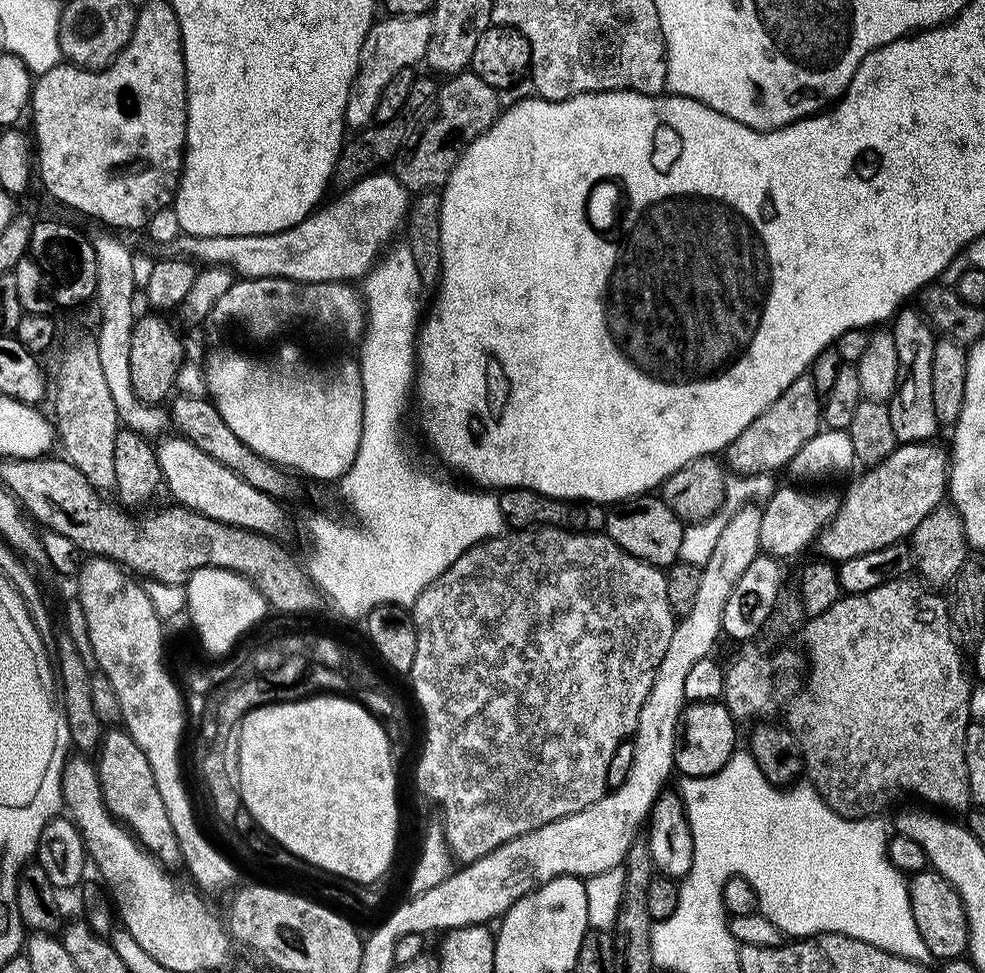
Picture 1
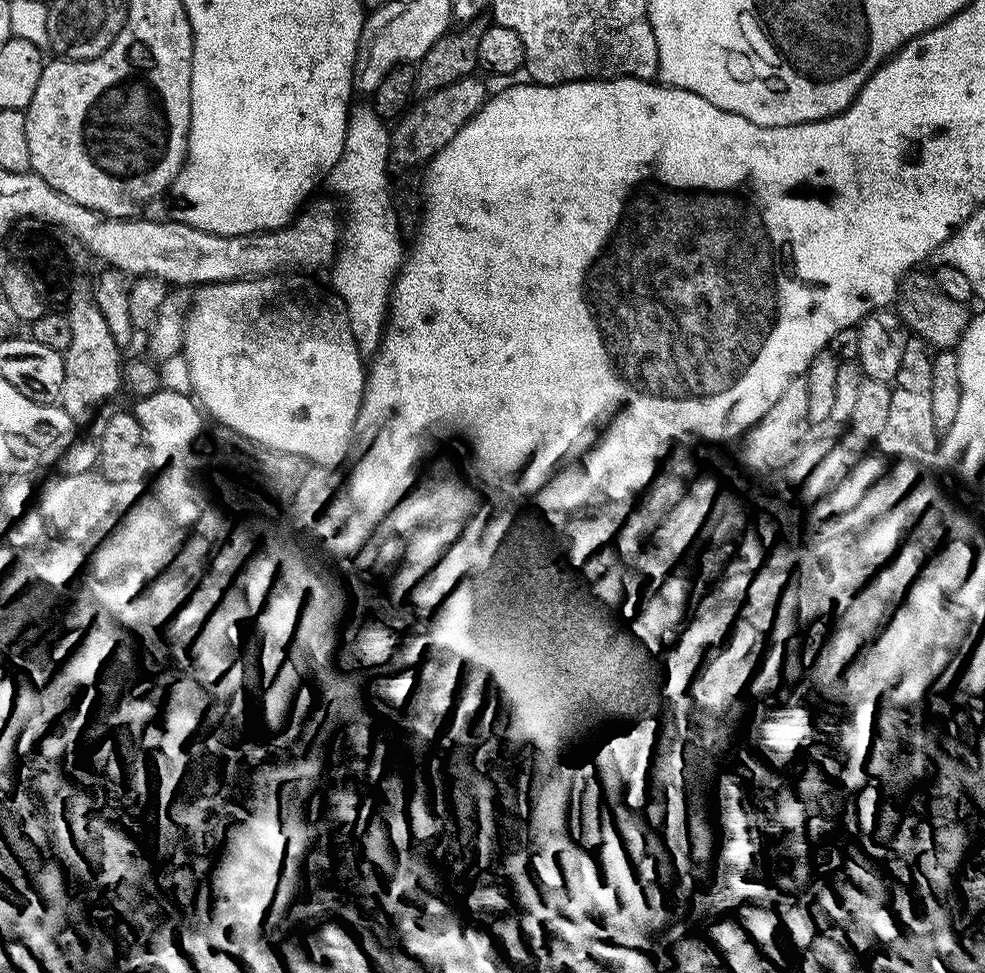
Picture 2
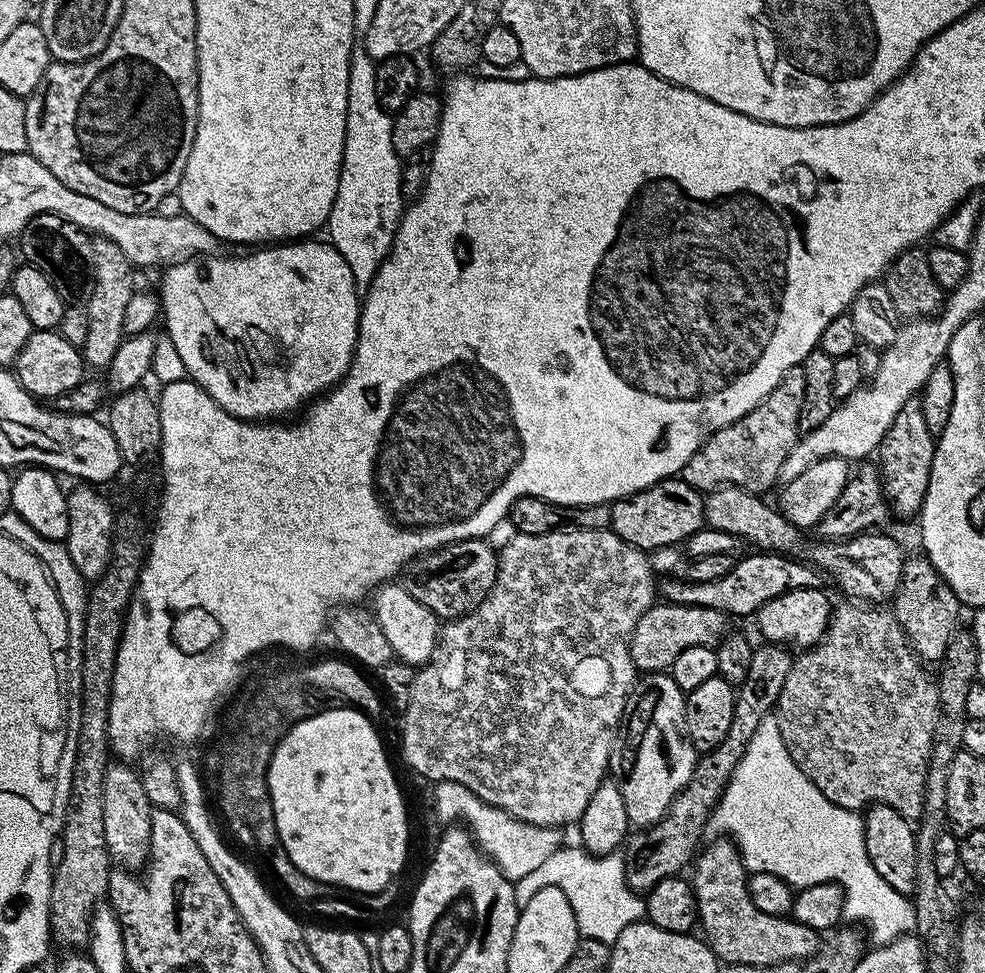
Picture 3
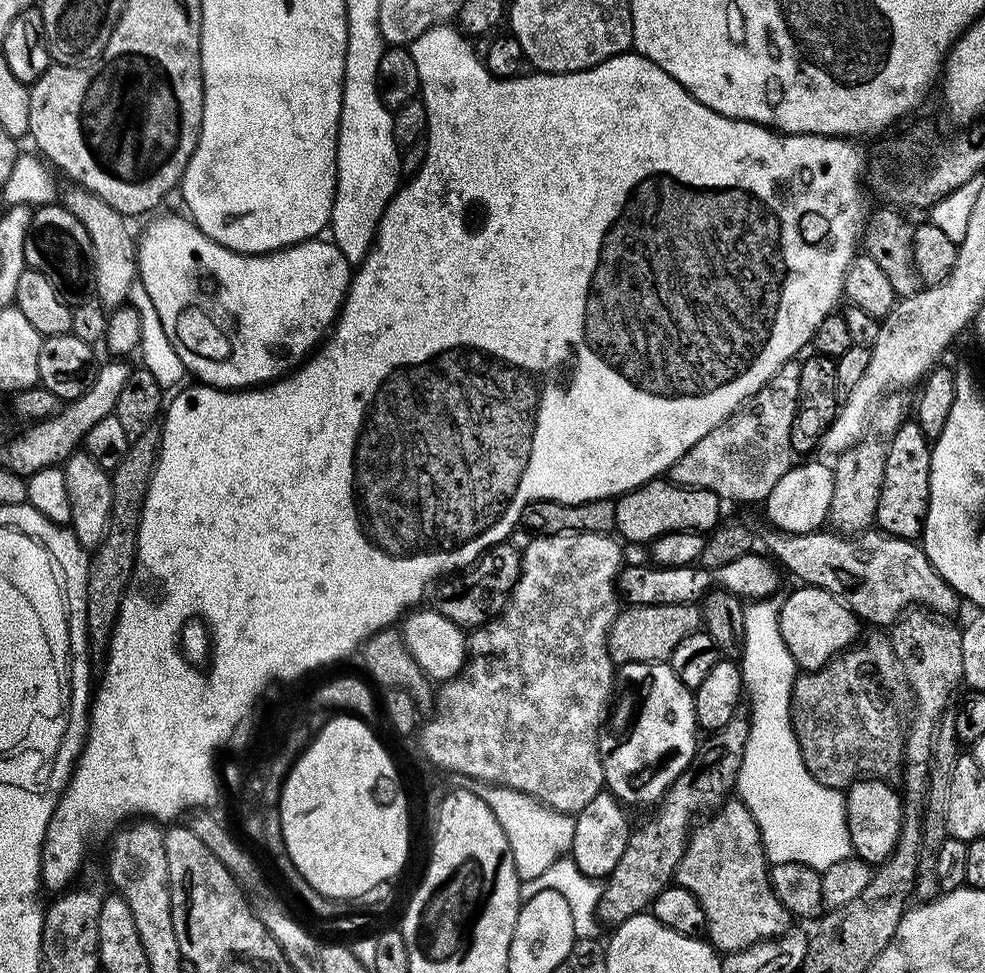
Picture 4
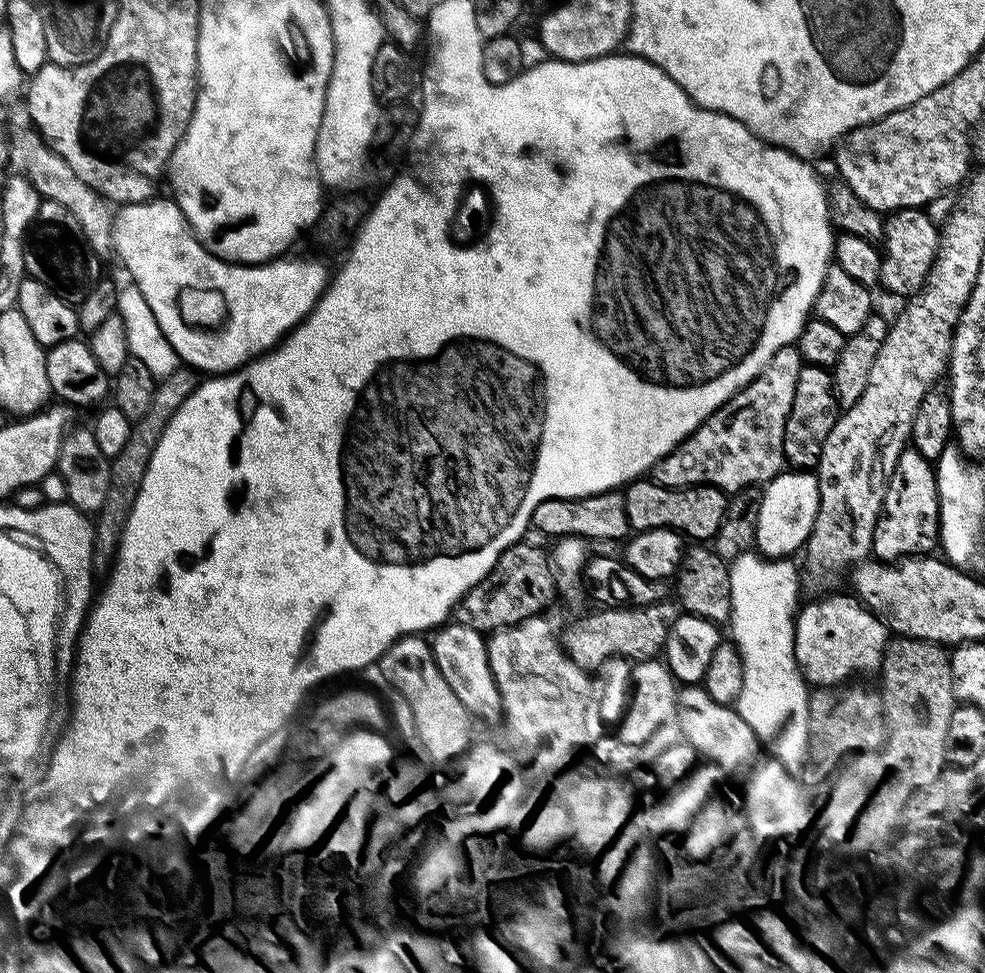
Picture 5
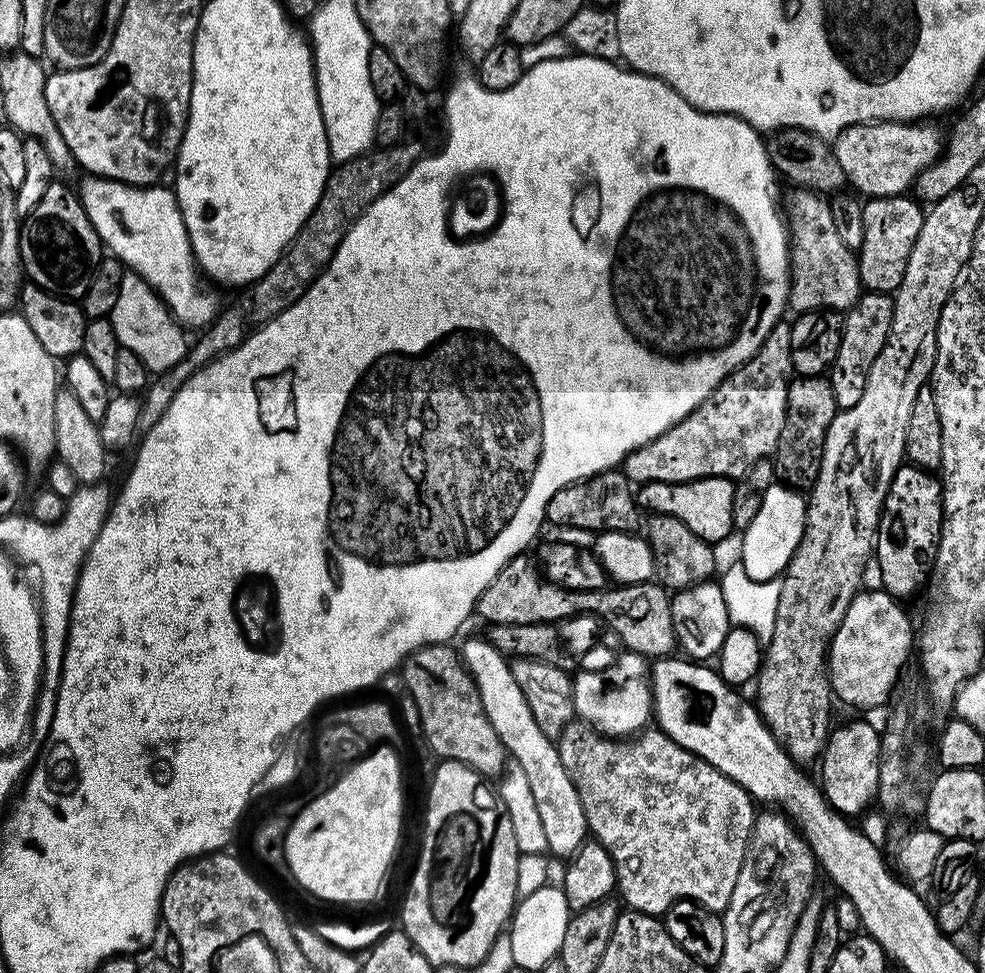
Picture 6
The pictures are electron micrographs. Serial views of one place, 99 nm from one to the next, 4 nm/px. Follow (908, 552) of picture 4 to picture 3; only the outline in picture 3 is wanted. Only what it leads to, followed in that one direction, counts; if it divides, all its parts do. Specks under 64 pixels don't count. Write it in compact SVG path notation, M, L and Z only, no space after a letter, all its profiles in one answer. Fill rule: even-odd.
M729 484L723 488L715 488L713 492L704 496L705 525L714 530L722 530L726 534L734 534L742 542L748 543L749 540L753 544L751 547L756 550L778 552L793 558L803 557L805 533L792 525L783 512L773 505L772 509L764 499L763 495L747 492ZM869 530L848 540L817 539L817 544L808 548L807 559L845 592L845 597L856 602L888 602L896 595L906 552L892 536L883 536L883 531Z

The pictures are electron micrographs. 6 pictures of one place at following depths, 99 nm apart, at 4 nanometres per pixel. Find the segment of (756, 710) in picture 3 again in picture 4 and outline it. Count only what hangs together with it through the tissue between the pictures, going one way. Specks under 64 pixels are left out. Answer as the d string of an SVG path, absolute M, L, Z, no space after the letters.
M741 706L726 726L717 732L707 733L699 741L687 770L664 793L664 799L655 809L657 812L637 832L635 829L629 835L626 850L622 850L622 858L618 858L618 866L614 866L602 888L598 916L603 923L605 920L609 926L617 926L632 915L651 909L654 898L673 883L676 867L678 862L682 862L689 835L697 823L696 816L715 812L726 798L733 795L744 761L749 715L749 709Z

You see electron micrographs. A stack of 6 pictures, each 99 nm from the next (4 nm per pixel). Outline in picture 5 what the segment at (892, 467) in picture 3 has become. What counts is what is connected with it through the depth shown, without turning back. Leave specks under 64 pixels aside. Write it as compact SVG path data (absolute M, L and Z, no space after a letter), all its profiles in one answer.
M906 446L902 454L898 454L898 466L894 466L894 474L886 486L886 498L882 502L882 510L874 526L871 555L885 562L906 560L909 556L927 556L937 551L939 542L940 495L936 485L936 469L933 461L922 458L922 454L918 454L916 448Z

